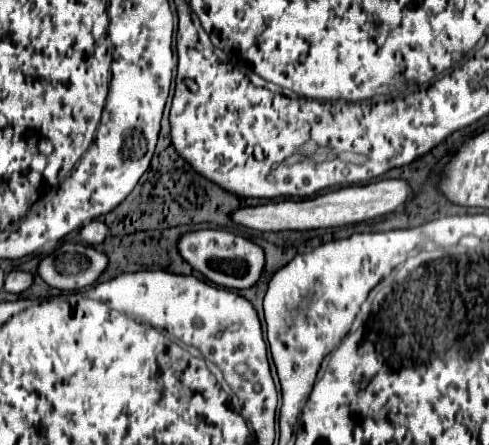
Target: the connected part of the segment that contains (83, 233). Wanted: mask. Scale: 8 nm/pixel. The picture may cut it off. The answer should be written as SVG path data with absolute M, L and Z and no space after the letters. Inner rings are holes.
M90 221L88 225L84 225L84 227L78 231L78 239L82 239L82 241L88 243L88 245L98 245L98 243L104 241L106 233L108 233L108 227L106 227L104 223L100 223L100 221Z

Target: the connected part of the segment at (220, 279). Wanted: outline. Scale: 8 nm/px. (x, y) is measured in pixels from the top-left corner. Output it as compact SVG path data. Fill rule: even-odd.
M202 229L180 235L178 253L184 257L184 261L192 265L192 269L200 271L208 281L230 289L252 287L258 281L264 267L264 251L258 245L240 235L220 229Z

